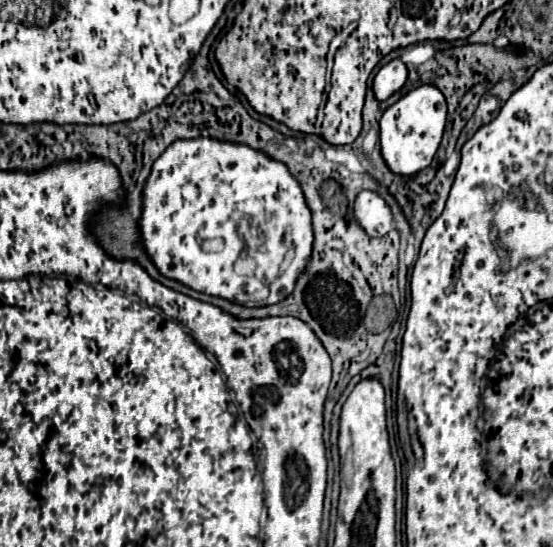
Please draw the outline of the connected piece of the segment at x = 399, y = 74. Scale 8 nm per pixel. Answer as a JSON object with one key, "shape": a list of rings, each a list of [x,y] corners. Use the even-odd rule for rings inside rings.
{"shape":[[[393,59],[379,69],[373,79],[373,91],[379,101],[385,101],[395,91],[399,91],[407,81],[407,67],[401,59]]]}

